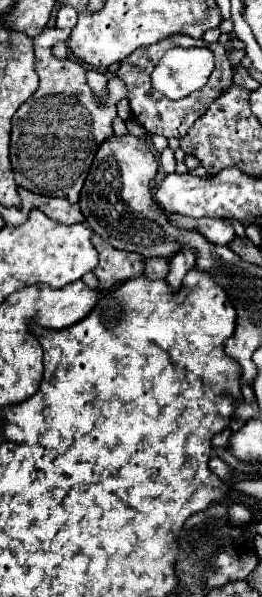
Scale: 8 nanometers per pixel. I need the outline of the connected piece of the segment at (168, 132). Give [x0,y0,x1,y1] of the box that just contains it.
[115,34,233,139]

